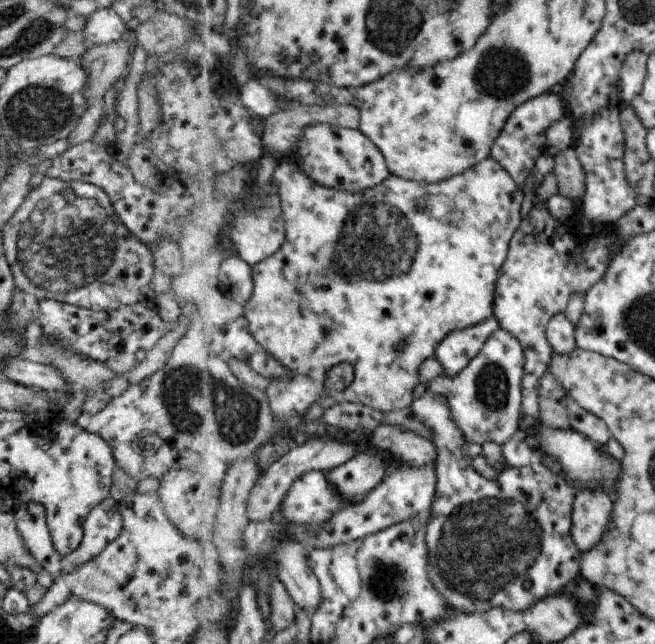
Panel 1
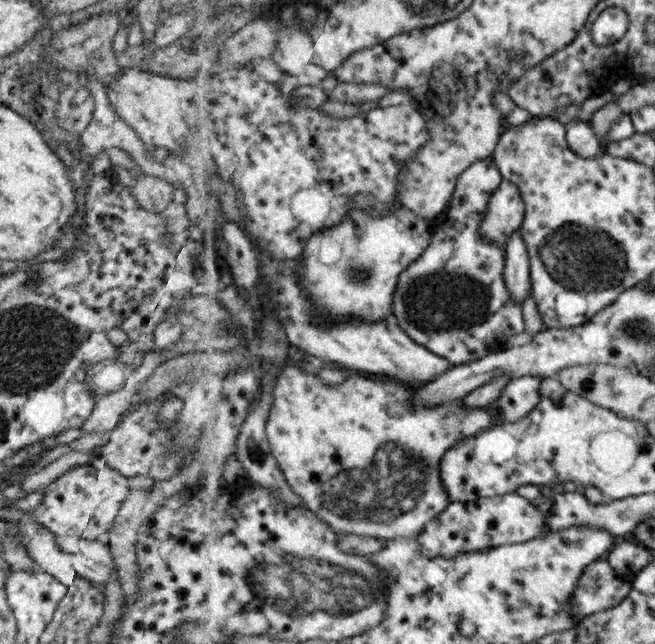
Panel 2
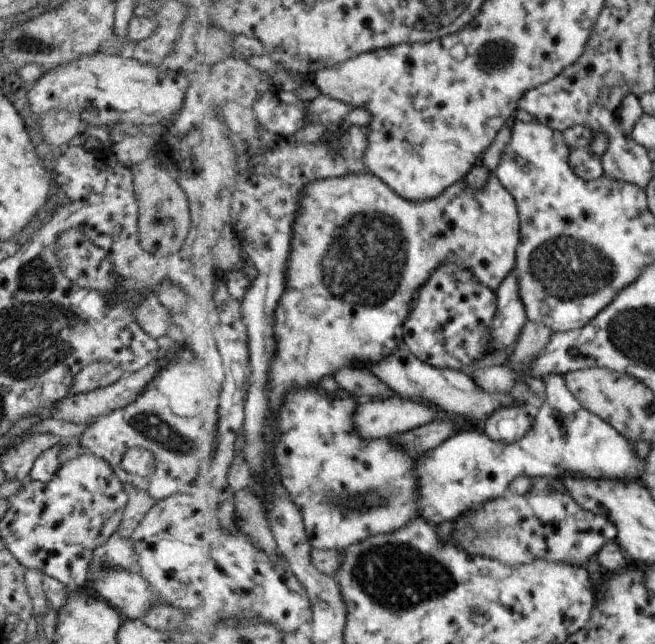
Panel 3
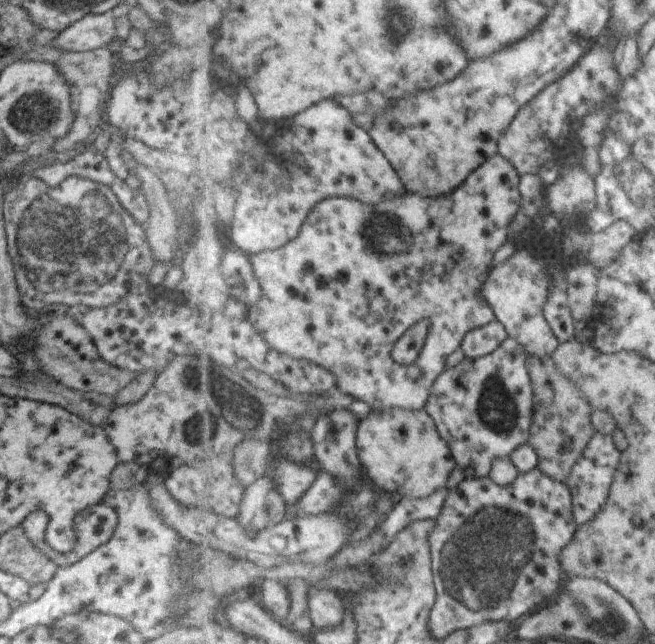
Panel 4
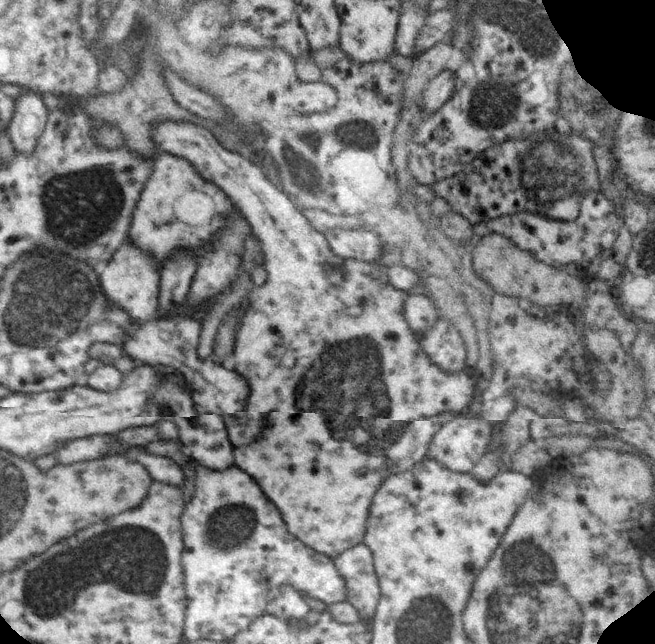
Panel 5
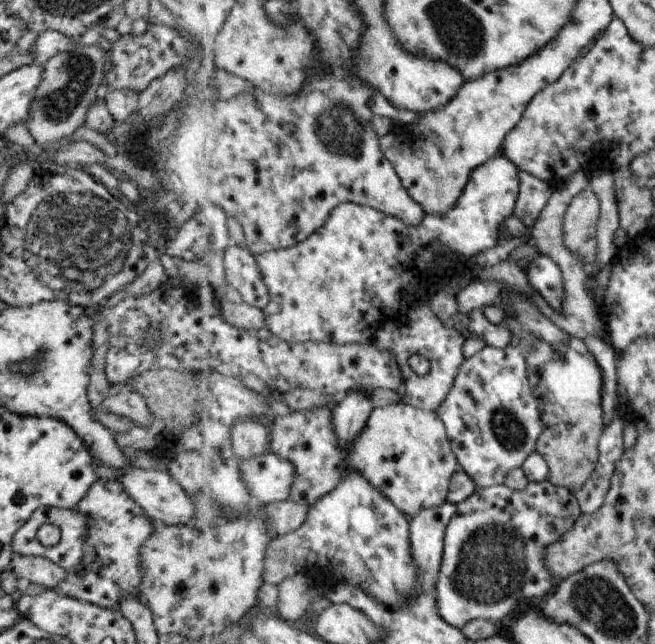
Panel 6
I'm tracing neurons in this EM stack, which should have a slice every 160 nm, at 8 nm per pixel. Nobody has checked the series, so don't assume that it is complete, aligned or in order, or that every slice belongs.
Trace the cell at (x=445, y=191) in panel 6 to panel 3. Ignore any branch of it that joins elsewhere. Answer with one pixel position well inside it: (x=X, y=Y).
(x=434, y=116)

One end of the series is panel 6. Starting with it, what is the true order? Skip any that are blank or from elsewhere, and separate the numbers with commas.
6, 4, 1, 5, 3, 2

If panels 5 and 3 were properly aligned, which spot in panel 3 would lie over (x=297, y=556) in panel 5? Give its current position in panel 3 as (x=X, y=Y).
(x=532, y=201)

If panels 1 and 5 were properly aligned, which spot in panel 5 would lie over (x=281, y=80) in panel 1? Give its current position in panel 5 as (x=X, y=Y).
(x=553, y=446)

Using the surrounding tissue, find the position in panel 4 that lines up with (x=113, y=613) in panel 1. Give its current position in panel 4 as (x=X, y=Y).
(x=113, y=613)

